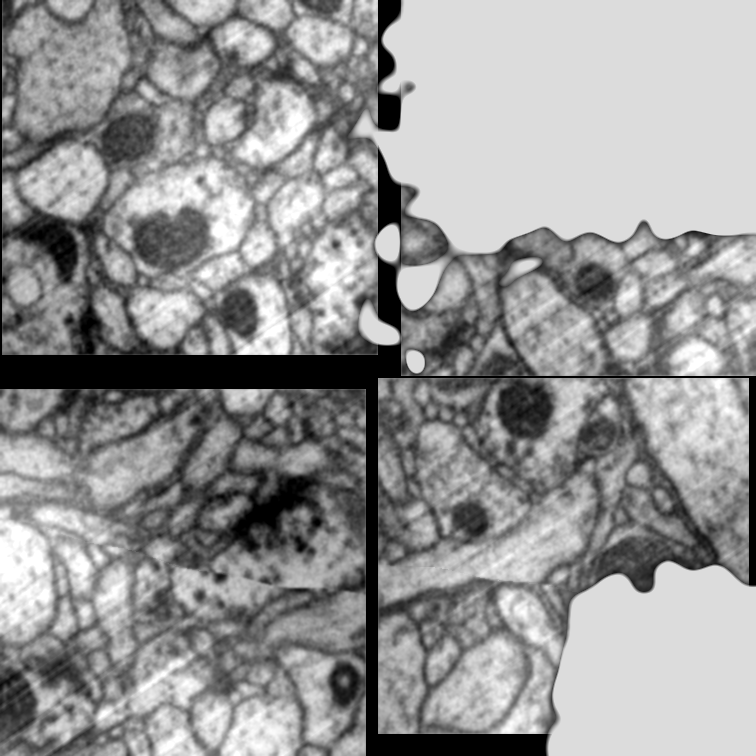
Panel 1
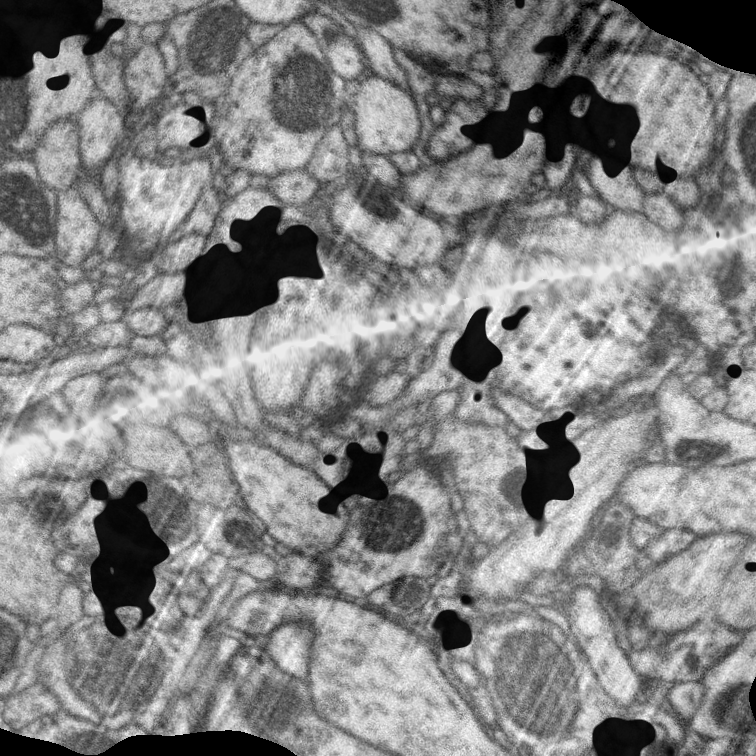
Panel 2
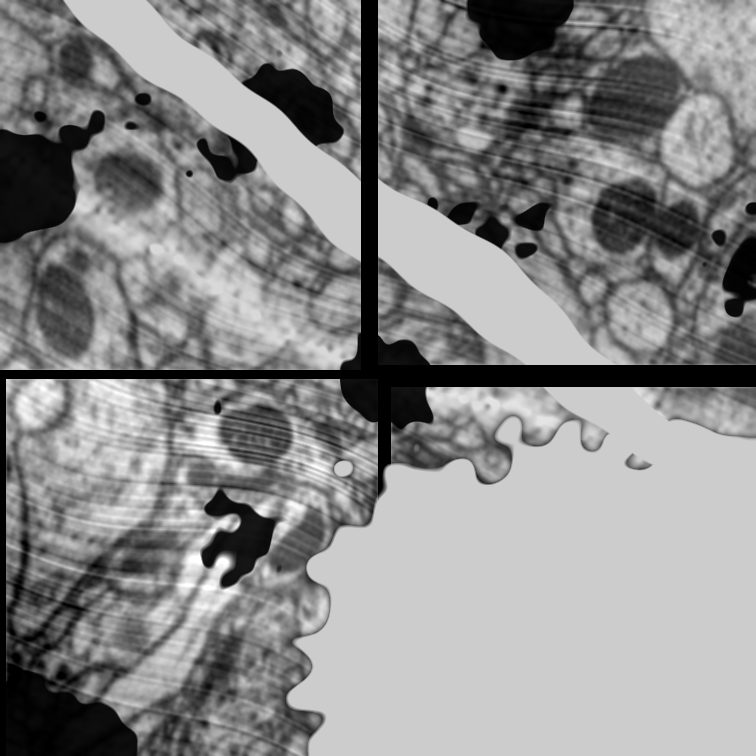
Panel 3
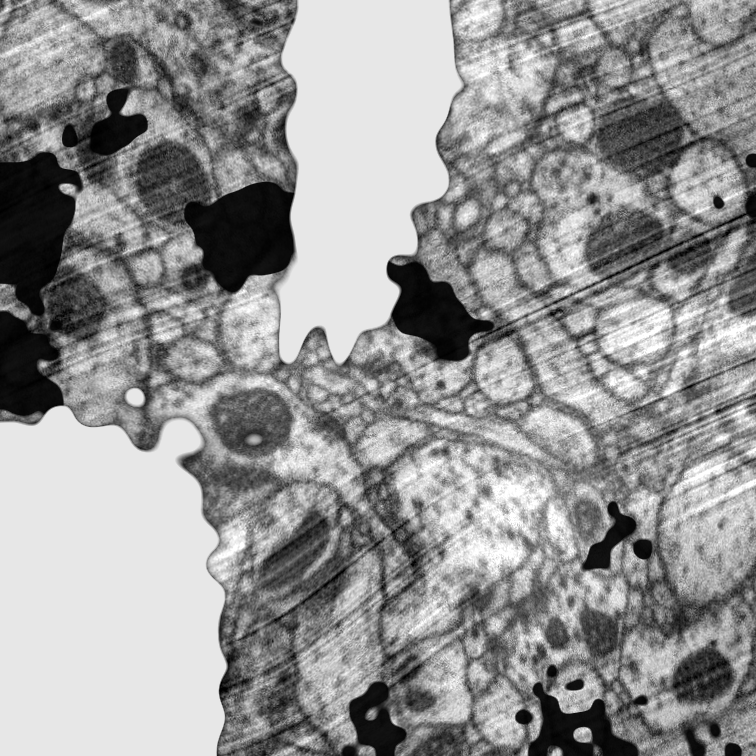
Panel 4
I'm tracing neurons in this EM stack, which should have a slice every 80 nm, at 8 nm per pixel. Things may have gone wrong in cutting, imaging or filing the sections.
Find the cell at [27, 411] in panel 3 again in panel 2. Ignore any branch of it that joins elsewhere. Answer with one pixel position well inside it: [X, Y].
[290, 648]

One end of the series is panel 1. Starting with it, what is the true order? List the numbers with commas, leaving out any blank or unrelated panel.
1, 2, 4, 3

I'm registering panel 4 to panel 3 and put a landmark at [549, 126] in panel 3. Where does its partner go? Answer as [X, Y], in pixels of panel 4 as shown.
[559, 135]

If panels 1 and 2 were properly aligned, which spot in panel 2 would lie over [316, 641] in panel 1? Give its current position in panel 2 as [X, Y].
[658, 420]

